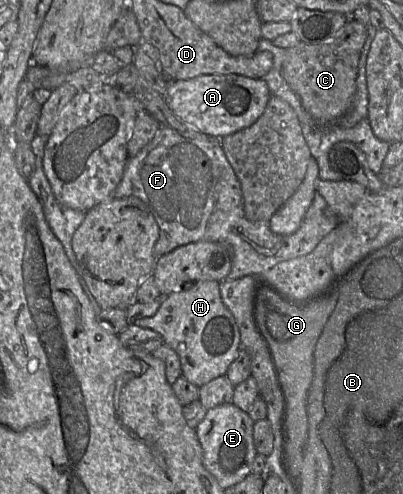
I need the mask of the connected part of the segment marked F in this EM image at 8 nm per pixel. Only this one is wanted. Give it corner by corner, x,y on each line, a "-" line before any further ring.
160,127
153,139
141,148
137,155
128,158
121,181
112,197
130,196
142,199
156,220
159,236
154,245
155,257
158,258
189,243
225,242
233,249
232,268
227,279
262,275
280,262
309,254
339,222
336,214
328,208
324,198
317,192
299,228
290,235
274,233
269,222
248,220
244,212
241,184
226,158
221,139
206,134
197,138
186,138
169,127

